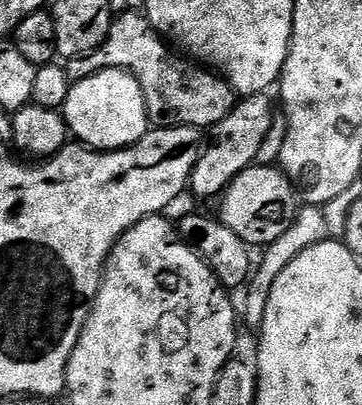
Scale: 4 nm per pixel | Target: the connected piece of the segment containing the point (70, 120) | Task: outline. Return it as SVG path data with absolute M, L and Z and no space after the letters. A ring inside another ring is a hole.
M98 70L80 82L72 82L71 91L61 107L68 131L82 145L96 152L124 150L141 141L149 129L145 96L141 84L127 70Z

